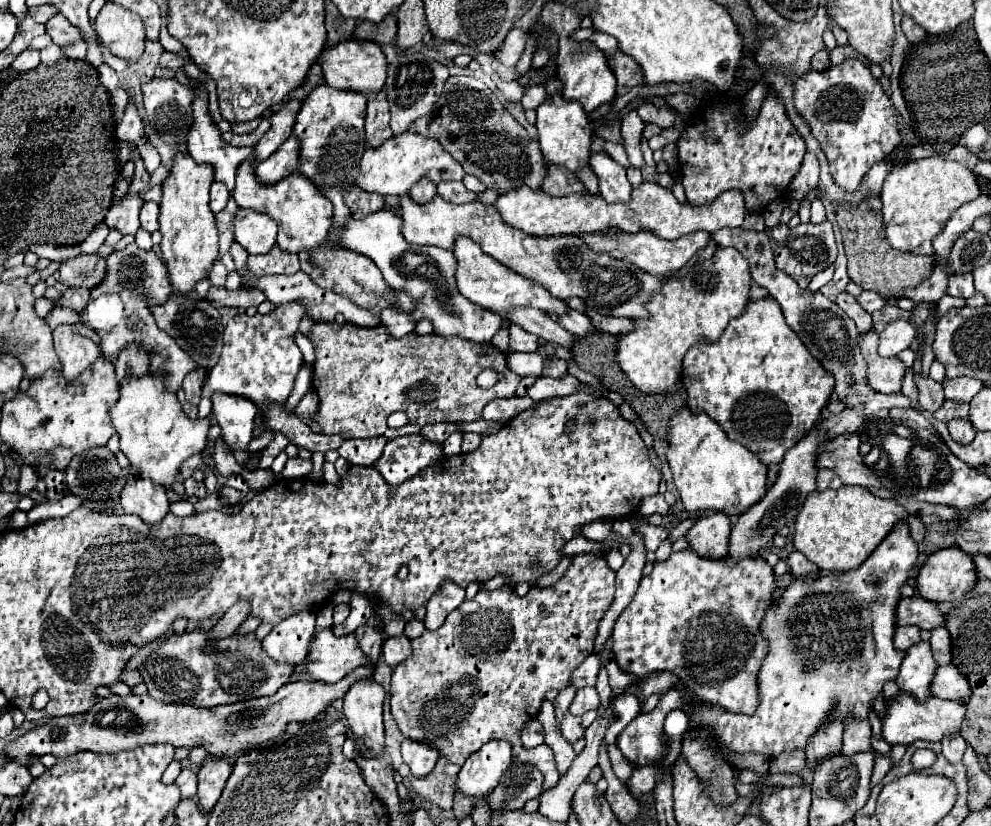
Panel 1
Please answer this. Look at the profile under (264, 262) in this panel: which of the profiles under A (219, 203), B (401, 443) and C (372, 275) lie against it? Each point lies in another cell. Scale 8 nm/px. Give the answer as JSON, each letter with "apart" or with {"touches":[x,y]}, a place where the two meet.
{"A":"apart","B":"apart","C":{"touches":[299,261]}}

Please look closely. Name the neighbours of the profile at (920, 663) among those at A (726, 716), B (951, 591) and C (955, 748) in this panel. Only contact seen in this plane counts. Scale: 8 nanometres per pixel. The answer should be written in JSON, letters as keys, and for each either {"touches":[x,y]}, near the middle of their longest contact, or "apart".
{"A":{"touches":[900,666]},"B":"apart","C":"apart"}

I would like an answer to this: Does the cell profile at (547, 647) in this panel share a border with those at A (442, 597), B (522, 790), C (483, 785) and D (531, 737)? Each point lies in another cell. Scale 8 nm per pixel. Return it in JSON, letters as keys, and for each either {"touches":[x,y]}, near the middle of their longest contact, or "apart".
{"A":{"touches":[445,618]},"B":{"touches":[537,769]},"C":{"touches":[486,742]},"D":{"touches":[521,740]}}

